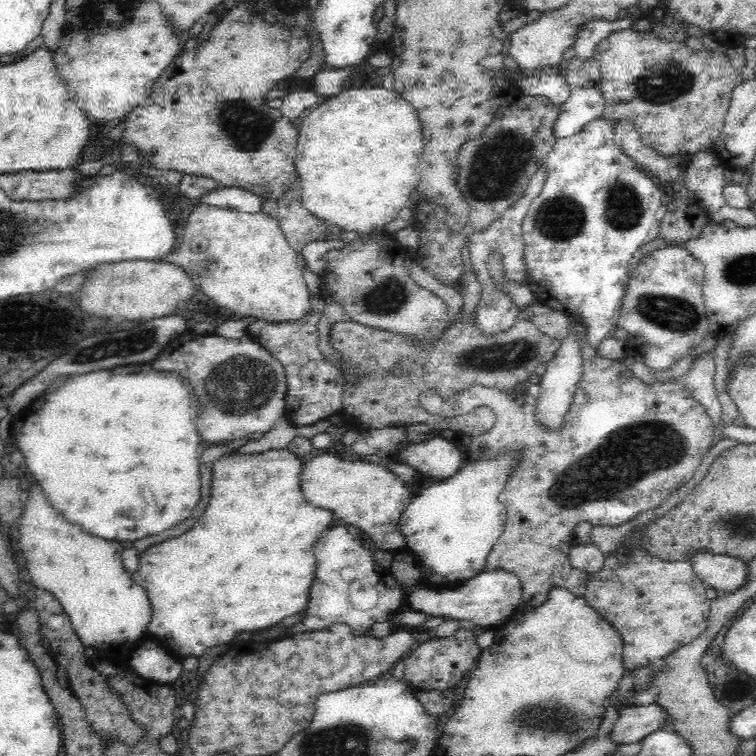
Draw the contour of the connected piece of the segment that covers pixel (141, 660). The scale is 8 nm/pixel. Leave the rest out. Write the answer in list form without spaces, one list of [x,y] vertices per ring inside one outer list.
[[[141,641],[130,656],[130,667],[141,677],[169,684],[180,678],[183,670],[180,660],[174,659],[165,649],[158,648],[156,642]]]

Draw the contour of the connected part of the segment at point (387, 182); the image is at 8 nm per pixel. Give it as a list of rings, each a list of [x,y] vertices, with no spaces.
[[[360,88],[360,90],[342,91],[342,94],[315,105],[312,112],[302,122],[299,122],[298,130],[295,171],[302,188],[302,194],[300,194],[302,206],[312,216],[323,220],[327,225],[338,226],[344,233],[356,232],[361,238],[365,238],[371,235],[372,232],[376,232],[376,230],[382,232],[382,228],[386,224],[390,224],[398,216],[400,209],[405,207],[404,204],[409,200],[412,190],[417,188],[419,184],[421,176],[419,169],[424,153],[424,138],[422,137],[420,122],[418,121],[418,113],[412,105],[402,100],[395,91],[384,90],[384,88]]]

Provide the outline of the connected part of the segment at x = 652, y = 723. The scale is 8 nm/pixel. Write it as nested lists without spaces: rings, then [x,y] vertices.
[[[658,705],[626,706],[618,710],[617,720],[608,738],[618,745],[640,743],[645,736],[662,728],[669,728],[669,725]]]

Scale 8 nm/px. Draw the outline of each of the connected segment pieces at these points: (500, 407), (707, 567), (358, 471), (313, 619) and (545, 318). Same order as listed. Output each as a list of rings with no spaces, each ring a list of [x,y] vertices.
[[[588,341],[582,344],[582,358],[583,371],[575,393],[573,394],[573,400],[565,412],[563,423],[553,429],[540,423],[540,420],[536,417],[536,407],[539,406],[538,400],[536,397],[527,394],[506,394],[496,387],[486,388],[480,385],[470,385],[458,393],[449,395],[442,395],[440,391],[436,391],[434,388],[424,389],[420,394],[421,406],[424,407],[430,415],[440,414],[441,417],[452,418],[469,413],[476,407],[481,406],[486,406],[494,412],[494,426],[488,432],[481,435],[480,440],[471,442],[469,446],[463,448],[463,462],[487,457],[488,455],[495,455],[508,449],[524,451],[524,460],[522,460],[520,466],[512,472],[512,476],[510,476],[510,480],[506,482],[504,490],[498,495],[497,499],[505,508],[506,520],[503,531],[497,538],[496,544],[492,546],[491,551],[487,554],[483,570],[486,572],[502,571],[517,576],[521,586],[522,603],[532,606],[534,609],[538,609],[539,606],[544,605],[548,601],[548,594],[550,594],[552,588],[565,588],[574,596],[583,596],[586,588],[586,579],[588,578],[587,572],[574,568],[567,557],[569,555],[567,548],[573,544],[573,528],[578,523],[588,521],[592,523],[592,526],[618,526],[619,524],[636,518],[636,515],[640,514],[640,512],[655,509],[660,506],[662,501],[666,500],[672,492],[676,492],[678,488],[682,488],[684,484],[692,479],[694,471],[700,466],[700,462],[702,462],[704,455],[708,452],[708,448],[710,448],[710,444],[712,444],[712,440],[714,440],[714,430],[716,430],[714,420],[706,413],[704,407],[695,400],[692,392],[684,385],[683,381],[657,382],[656,380],[654,384],[640,380],[630,371],[630,368],[624,366],[624,364],[612,362],[612,360],[604,360],[604,357],[600,357],[596,350],[589,345]]]
[[[700,552],[690,558],[692,568],[718,593],[732,594],[748,584],[748,563],[728,555]]]
[[[323,451],[312,453],[299,472],[299,487],[304,500],[314,508],[323,508],[346,526],[361,528],[384,551],[404,551],[406,541],[399,520],[412,500],[397,476],[378,464],[352,459],[346,461]]]
[[[343,525],[334,526],[324,532],[313,548],[316,557],[316,576],[310,588],[310,603],[306,620],[292,625],[284,634],[318,631],[332,625],[344,623],[351,626],[357,635],[367,635],[372,624],[389,620],[396,615],[404,600],[404,584],[391,577],[390,570],[380,566],[372,557],[372,552],[364,548]]]
[[[532,302],[523,310],[523,318],[553,338],[561,340],[567,335],[569,322],[566,313]]]

